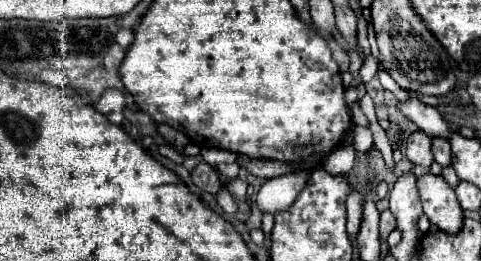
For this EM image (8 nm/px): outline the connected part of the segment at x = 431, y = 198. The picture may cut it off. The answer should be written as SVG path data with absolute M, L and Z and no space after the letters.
M426 173L418 177L418 193L430 223L438 225L438 229L446 233L456 233L462 227L464 215L456 193L440 175Z

